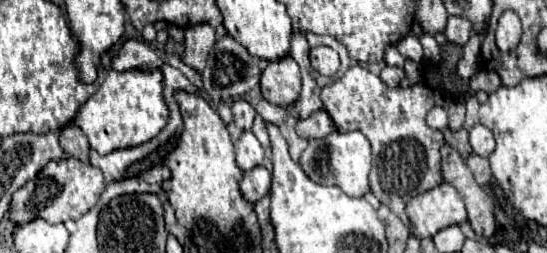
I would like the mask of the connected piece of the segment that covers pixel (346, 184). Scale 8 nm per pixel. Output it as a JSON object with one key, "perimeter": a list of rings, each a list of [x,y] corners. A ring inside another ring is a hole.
{"perimeter":[[[331,132],[327,138],[309,140],[307,150],[299,160],[307,176],[323,186],[339,186],[347,196],[362,196],[378,211],[381,202],[369,192],[369,170],[371,170],[371,146],[361,132]],[[368,192],[368,193],[367,193]]]}

